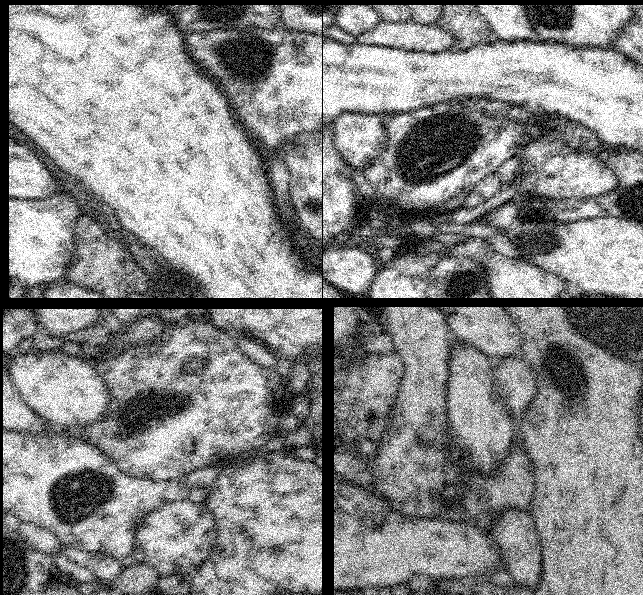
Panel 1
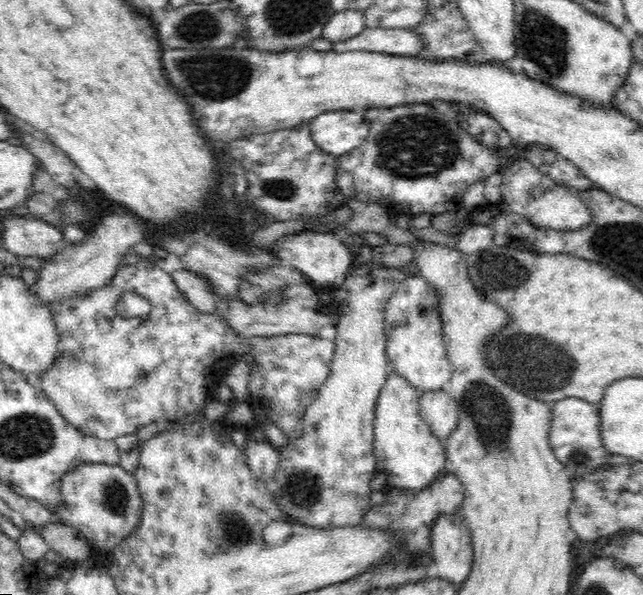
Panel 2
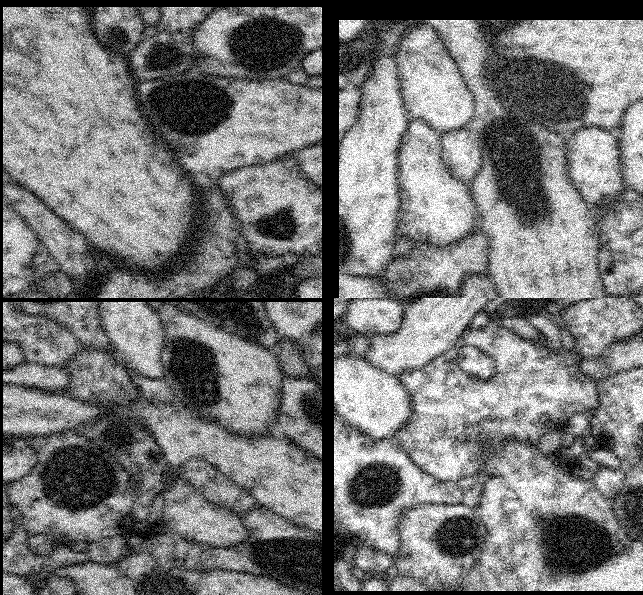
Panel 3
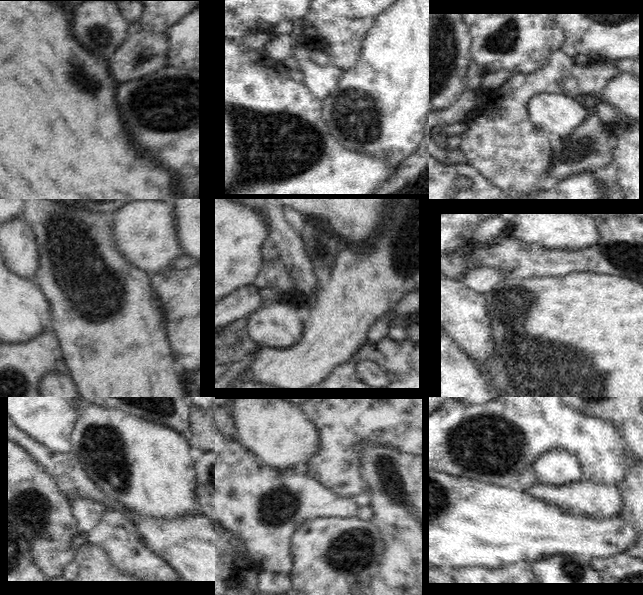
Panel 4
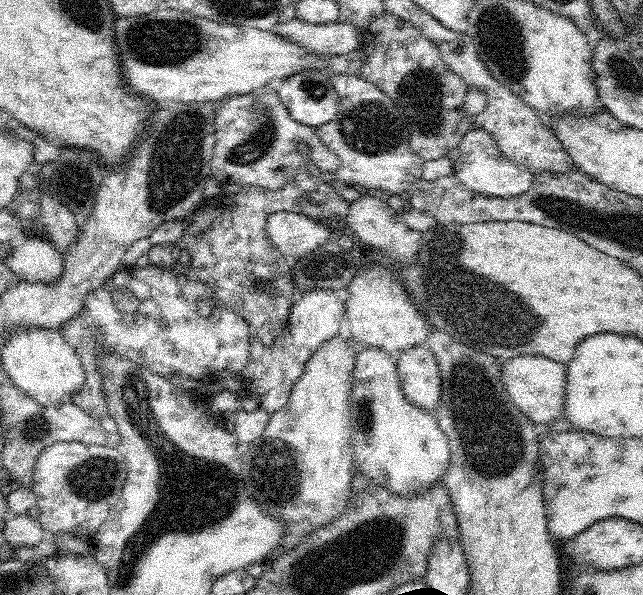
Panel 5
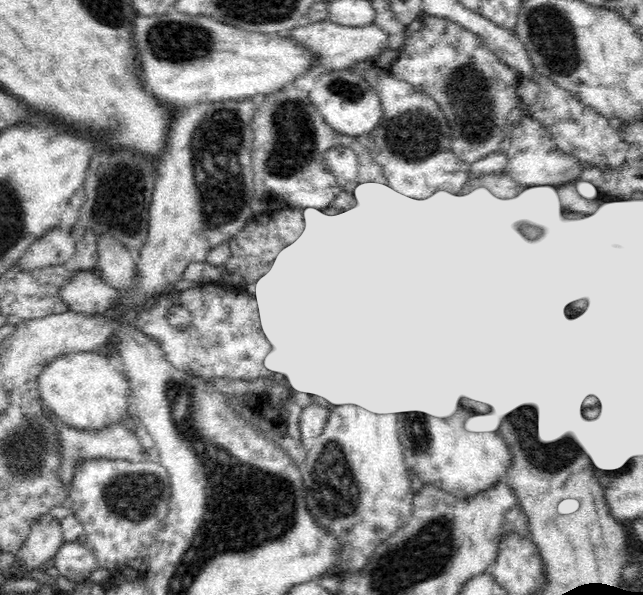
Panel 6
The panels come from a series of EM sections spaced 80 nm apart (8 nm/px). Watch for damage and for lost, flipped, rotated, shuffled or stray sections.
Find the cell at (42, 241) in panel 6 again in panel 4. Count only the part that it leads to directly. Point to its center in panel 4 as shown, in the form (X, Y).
(245, 302)

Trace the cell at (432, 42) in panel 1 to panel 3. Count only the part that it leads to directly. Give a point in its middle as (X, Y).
(49, 379)

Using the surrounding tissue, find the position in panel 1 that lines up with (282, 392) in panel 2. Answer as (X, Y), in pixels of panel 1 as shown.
(357, 405)

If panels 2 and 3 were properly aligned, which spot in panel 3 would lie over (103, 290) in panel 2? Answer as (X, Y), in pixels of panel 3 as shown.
(444, 351)

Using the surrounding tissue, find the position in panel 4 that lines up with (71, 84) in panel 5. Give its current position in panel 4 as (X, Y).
(71, 166)

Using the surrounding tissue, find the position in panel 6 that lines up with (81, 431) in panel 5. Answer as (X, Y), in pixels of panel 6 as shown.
(122, 450)

